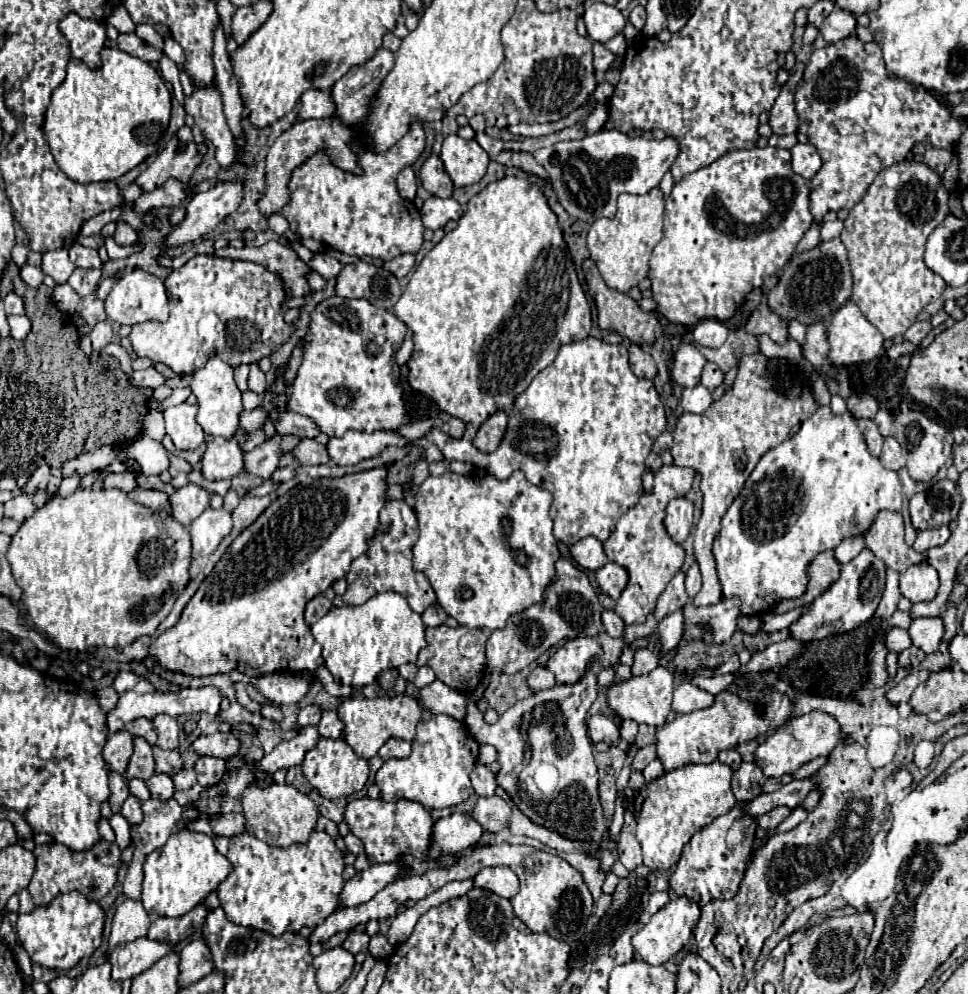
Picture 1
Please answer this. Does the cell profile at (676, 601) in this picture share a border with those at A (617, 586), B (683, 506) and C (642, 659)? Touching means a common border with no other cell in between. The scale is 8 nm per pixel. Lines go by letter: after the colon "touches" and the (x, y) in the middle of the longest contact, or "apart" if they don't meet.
A: apart
B: apart
C: apart

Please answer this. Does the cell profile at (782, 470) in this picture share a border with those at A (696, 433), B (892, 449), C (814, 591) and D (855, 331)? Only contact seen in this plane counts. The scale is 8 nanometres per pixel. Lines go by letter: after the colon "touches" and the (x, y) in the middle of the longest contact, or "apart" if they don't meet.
A: touches (739, 493)
B: touches (885, 466)
C: touches (807, 583)
D: apart

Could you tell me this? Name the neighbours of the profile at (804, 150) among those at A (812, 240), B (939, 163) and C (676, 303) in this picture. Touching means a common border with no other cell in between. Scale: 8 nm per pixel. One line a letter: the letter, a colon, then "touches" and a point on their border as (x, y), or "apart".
A: apart
B: apart
C: touches (794, 170)

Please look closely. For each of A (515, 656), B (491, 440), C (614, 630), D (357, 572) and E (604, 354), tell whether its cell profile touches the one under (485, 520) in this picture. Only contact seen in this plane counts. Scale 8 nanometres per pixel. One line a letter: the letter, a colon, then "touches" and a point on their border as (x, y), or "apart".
A: touches (532, 604)
B: apart
C: apart
D: touches (412, 558)
E: touches (535, 486)

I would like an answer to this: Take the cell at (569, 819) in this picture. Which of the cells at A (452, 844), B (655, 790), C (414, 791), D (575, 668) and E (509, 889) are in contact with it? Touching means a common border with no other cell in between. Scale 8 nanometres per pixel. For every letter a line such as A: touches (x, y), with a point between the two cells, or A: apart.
A: apart
B: apart
C: touches (470, 732)
D: touches (578, 680)
E: apart

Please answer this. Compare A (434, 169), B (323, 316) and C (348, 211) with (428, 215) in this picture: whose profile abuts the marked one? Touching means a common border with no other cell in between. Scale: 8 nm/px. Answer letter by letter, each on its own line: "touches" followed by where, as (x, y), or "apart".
A: touches (441, 196)
B: apart
C: touches (421, 219)

